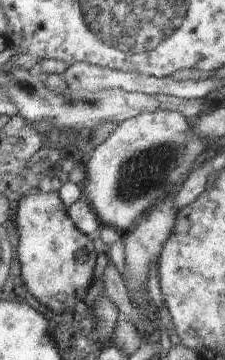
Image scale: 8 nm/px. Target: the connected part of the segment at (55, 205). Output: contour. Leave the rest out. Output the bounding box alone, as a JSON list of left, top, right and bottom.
[16,189,96,314]

